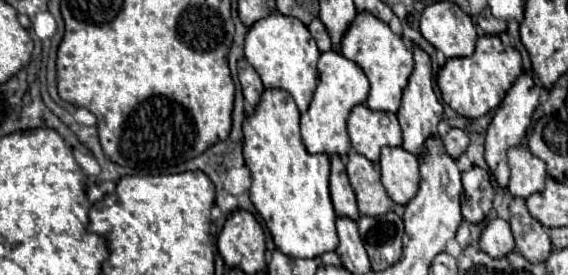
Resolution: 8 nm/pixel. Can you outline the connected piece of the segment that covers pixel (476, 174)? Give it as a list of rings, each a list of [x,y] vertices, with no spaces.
[[[473,166],[469,172],[463,172],[463,200],[461,212],[469,222],[481,222],[493,206],[495,190],[491,186],[491,176],[487,170]]]

